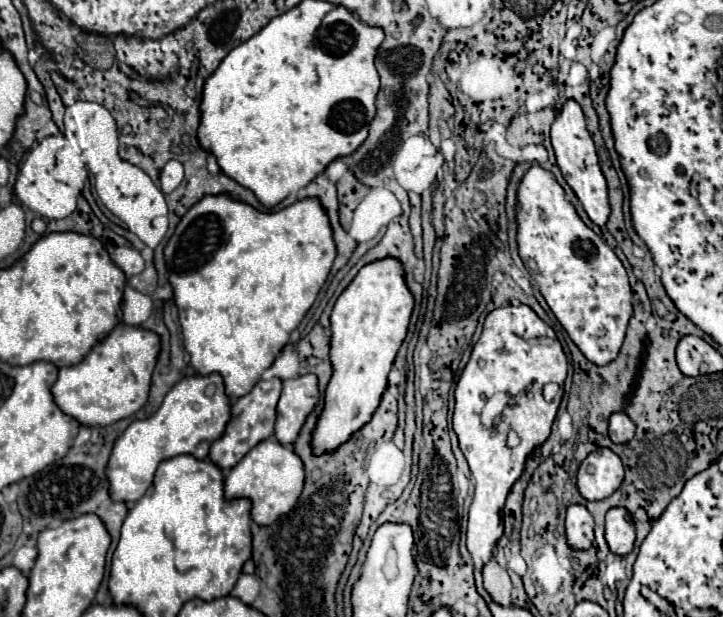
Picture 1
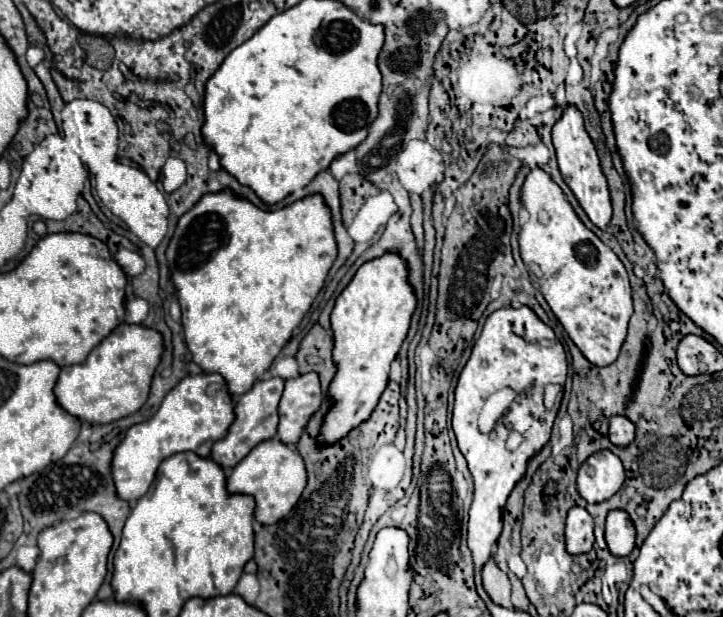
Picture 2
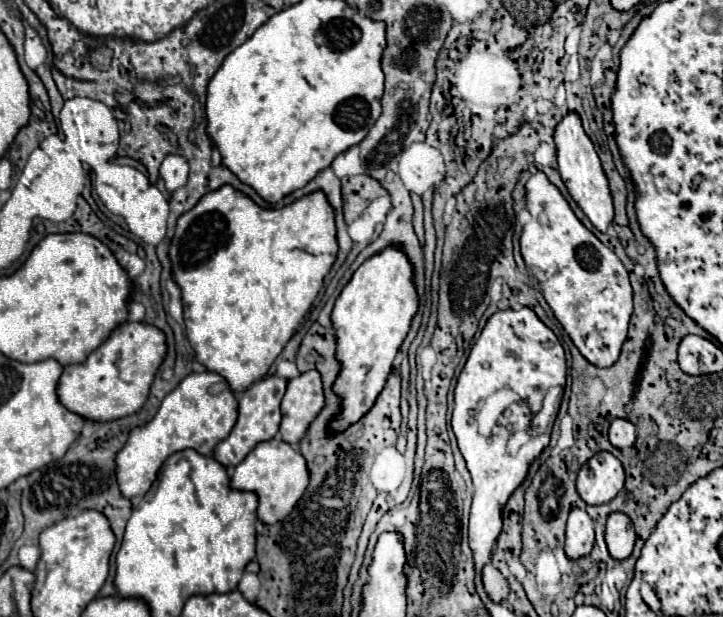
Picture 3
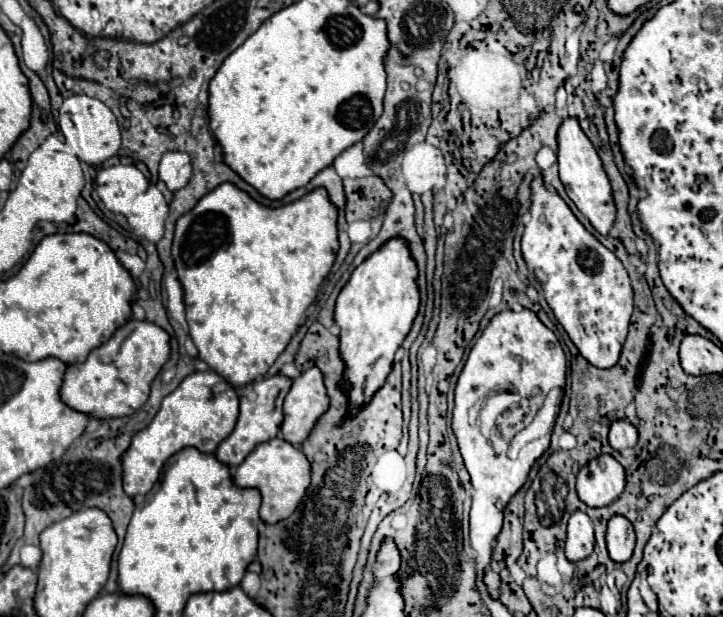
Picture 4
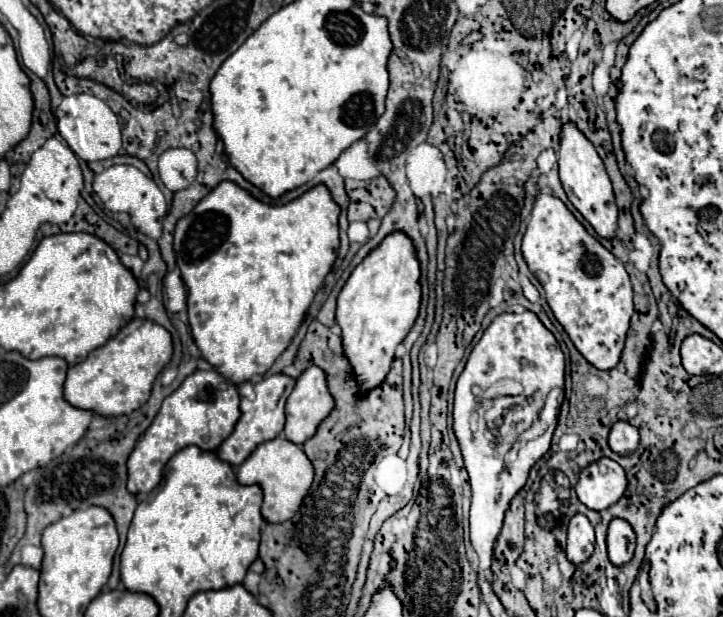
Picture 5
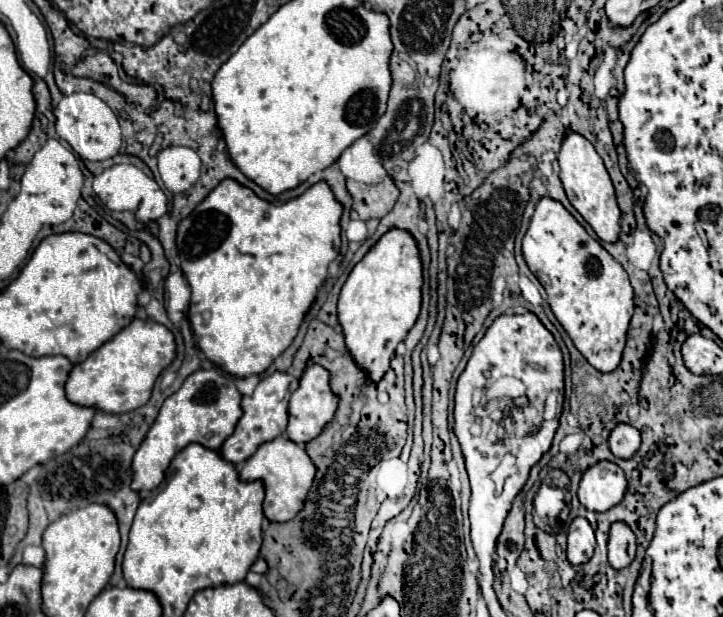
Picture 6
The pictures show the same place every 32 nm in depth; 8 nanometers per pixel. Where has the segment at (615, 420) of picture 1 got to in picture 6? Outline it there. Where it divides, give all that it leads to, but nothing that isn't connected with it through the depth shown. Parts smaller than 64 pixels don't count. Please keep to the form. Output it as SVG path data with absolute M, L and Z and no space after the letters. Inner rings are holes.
M618 424L612 430L612 434L608 438L608 444L610 444L610 450L616 458L628 460L640 448L640 432L636 428L632 428L630 424Z

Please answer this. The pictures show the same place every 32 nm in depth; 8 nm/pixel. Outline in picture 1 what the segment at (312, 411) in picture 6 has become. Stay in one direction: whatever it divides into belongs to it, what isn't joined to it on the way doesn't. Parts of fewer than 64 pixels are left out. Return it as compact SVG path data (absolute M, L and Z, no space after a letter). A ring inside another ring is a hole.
M314 374L298 376L294 380L282 382L282 396L278 402L278 420L276 420L276 438L284 446L292 446L304 426L308 414L320 402L318 378Z

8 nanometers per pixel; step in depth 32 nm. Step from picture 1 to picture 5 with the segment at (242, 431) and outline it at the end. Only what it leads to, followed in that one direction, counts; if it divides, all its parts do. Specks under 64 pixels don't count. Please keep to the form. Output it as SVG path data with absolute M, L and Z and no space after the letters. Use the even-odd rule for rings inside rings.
M272 374L268 378L262 378L256 386L254 386L254 400L248 400L248 398L242 398L242 404L240 404L240 420L234 428L234 432L222 442L222 446L218 448L218 456L232 464L234 468L238 468L254 450L258 444L262 442L268 442L272 438L276 438L282 430L284 430L284 424L286 424L286 400L290 396L290 392L294 390L296 386L296 378L292 376L286 376L286 374Z

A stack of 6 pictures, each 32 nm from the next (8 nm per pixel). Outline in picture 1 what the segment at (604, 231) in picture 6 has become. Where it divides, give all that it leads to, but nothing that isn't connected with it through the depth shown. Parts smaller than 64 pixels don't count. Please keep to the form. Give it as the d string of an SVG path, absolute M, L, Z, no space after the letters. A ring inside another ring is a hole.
M568 100L562 106L560 116L552 124L552 146L554 146L556 162L558 162L560 170L562 170L564 180L568 182L568 186L578 196L578 200L584 206L584 210L590 216L590 220L604 230L606 222L610 218L610 202L608 202L606 178L604 178L604 174L600 170L600 162L598 162L598 154L596 154L594 142L592 142L592 138L590 138L590 134L586 130L584 114L582 114L580 106L574 100Z

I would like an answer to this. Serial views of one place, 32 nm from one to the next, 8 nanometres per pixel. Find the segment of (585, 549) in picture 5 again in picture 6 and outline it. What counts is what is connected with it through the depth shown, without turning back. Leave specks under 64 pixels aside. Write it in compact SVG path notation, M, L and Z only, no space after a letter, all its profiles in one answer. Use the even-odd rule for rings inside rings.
M574 518L568 530L568 560L574 566L586 564L594 554L596 538L586 518Z

